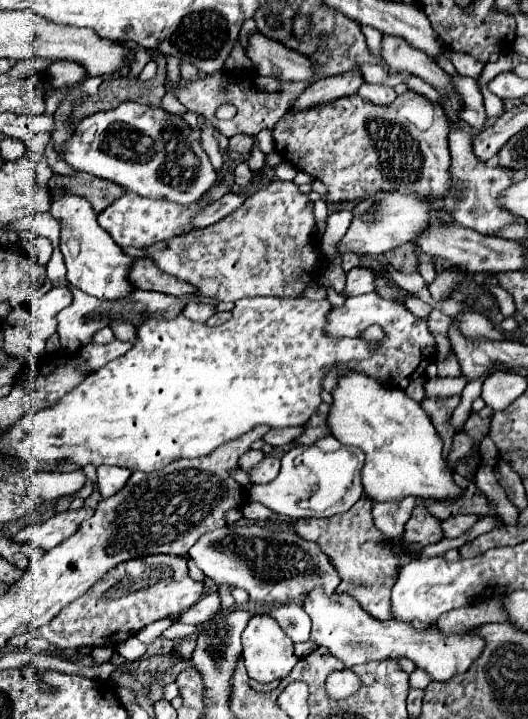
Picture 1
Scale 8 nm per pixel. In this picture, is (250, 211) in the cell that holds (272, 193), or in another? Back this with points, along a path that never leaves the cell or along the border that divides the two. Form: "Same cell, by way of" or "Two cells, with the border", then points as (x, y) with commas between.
Same cell, by way of (259, 200)

